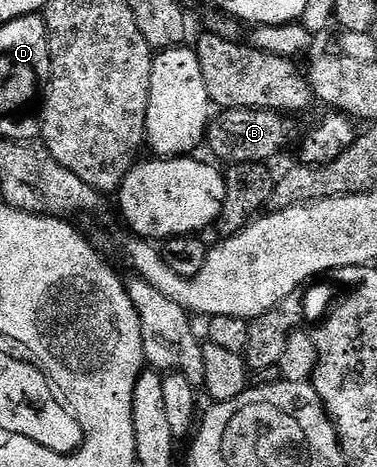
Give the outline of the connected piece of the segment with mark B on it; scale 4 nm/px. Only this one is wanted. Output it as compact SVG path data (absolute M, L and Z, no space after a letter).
M224 109L211 120L209 129L204 138L205 148L210 148L220 160L226 161L227 166L239 165L240 163L270 163L277 155L278 149L282 149L294 137L293 116L277 113L274 109Z

